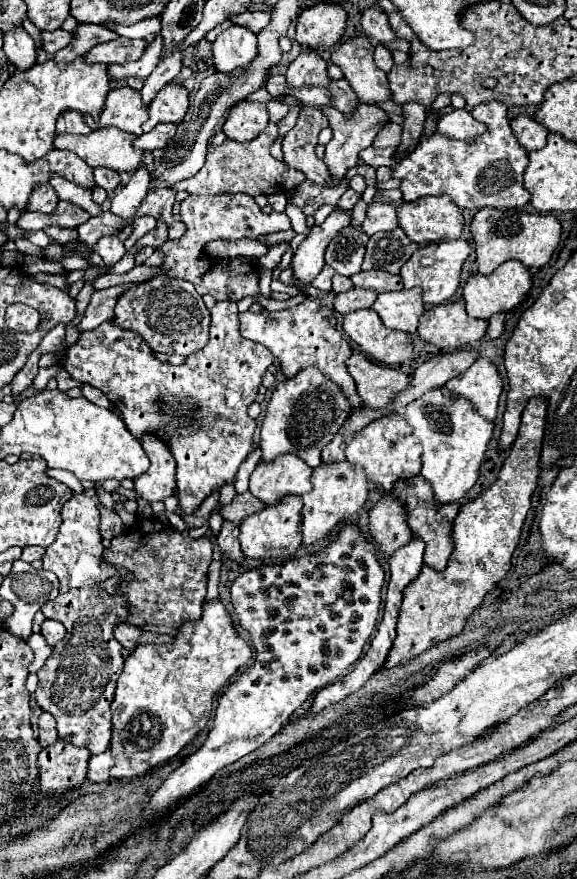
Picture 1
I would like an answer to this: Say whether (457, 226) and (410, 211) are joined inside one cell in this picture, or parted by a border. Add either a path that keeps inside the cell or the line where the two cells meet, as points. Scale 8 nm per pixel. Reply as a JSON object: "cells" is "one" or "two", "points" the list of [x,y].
{"cells":"one","points":[[426,223],[423,217]]}

